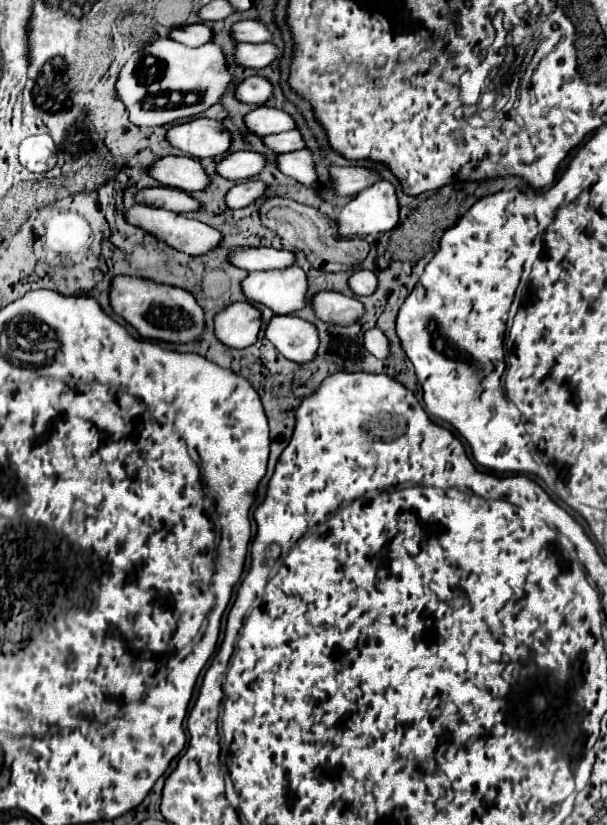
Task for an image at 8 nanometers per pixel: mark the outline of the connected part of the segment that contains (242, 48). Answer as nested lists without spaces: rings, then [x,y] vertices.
[[[239,43],[235,45],[235,63],[241,67],[261,69],[277,59],[277,49],[271,43]]]

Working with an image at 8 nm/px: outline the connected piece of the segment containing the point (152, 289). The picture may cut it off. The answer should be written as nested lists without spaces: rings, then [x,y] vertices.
[[[117,275],[111,279],[109,303],[117,315],[121,315],[127,323],[131,323],[141,337],[145,339],[161,339],[171,343],[187,343],[199,339],[205,323],[203,323],[203,309],[197,305],[195,297],[179,287],[161,285],[151,279],[131,277],[131,275]]]

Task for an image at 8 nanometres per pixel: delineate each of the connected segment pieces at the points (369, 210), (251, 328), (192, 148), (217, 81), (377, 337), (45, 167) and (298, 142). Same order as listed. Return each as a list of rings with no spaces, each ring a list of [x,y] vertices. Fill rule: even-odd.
[[[379,181],[359,191],[337,217],[339,237],[367,237],[373,233],[391,231],[399,221],[395,187],[389,181]]]
[[[247,301],[231,303],[213,317],[213,323],[215,323],[215,337],[223,345],[231,349],[243,349],[255,343],[257,333],[261,329],[261,313]]]
[[[191,119],[173,125],[167,131],[167,143],[193,159],[203,159],[223,155],[231,145],[231,137],[223,125],[213,119]]]
[[[157,39],[129,57],[119,71],[115,91],[127,107],[129,121],[139,127],[149,127],[167,125],[205,111],[217,103],[229,85],[231,75],[225,65],[225,55],[215,43],[193,49],[171,39]]]
[[[377,327],[365,331],[365,335],[363,335],[363,347],[365,347],[369,353],[373,353],[375,357],[379,357],[379,359],[385,359],[385,357],[389,355],[387,337],[385,337],[383,331],[379,331]]]
[[[49,135],[25,137],[19,145],[19,163],[29,171],[49,171],[57,163],[57,149]]]
[[[297,129],[293,131],[283,131],[283,133],[275,133],[275,135],[267,135],[267,137],[261,137],[263,145],[275,153],[289,153],[289,151],[297,151],[297,149],[303,149],[305,143],[303,143],[303,137]]]

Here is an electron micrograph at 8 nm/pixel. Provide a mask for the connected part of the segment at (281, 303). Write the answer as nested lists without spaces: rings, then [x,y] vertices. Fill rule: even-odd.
[[[297,265],[279,271],[251,271],[241,281],[241,291],[249,301],[263,303],[275,313],[295,313],[305,303],[307,279],[305,271]]]

